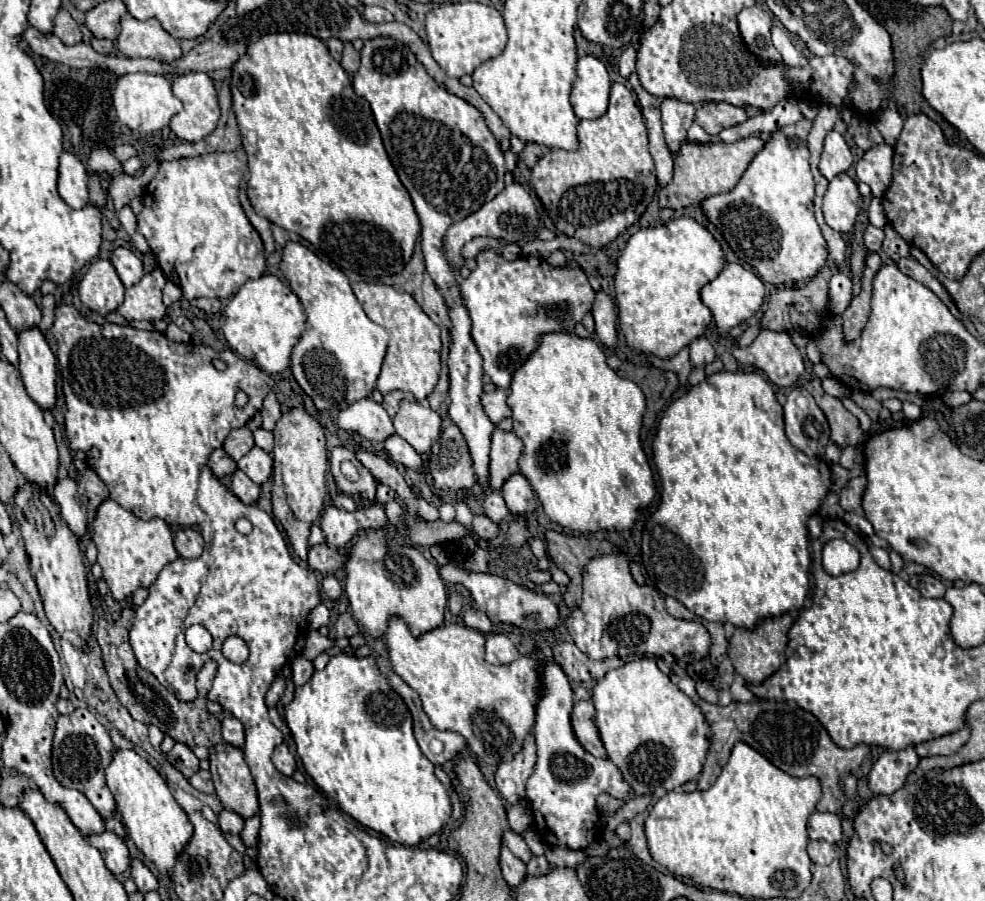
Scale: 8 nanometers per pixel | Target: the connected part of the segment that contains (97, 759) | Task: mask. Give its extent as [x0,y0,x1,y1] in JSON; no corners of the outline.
[53,708,115,818]

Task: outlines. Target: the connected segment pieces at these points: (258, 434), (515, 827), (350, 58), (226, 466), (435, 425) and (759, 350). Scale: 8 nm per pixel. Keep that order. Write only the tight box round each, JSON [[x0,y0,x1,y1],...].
[[253,428,273,452],[507,802,529,834],[341,42,359,76],[209,450,237,476],[393,398,441,454],[733,330,805,388]]

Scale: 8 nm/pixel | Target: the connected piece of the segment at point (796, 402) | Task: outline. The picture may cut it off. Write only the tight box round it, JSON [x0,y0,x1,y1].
[783,386,829,458]

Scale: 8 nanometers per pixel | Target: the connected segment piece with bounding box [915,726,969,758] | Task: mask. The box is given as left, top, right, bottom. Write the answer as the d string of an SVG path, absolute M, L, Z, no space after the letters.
M965 726L959 732L947 734L943 738L919 744L919 746L915 746L915 750L921 758L925 758L925 756L949 756L949 754L955 754L967 740L969 740L969 726Z

